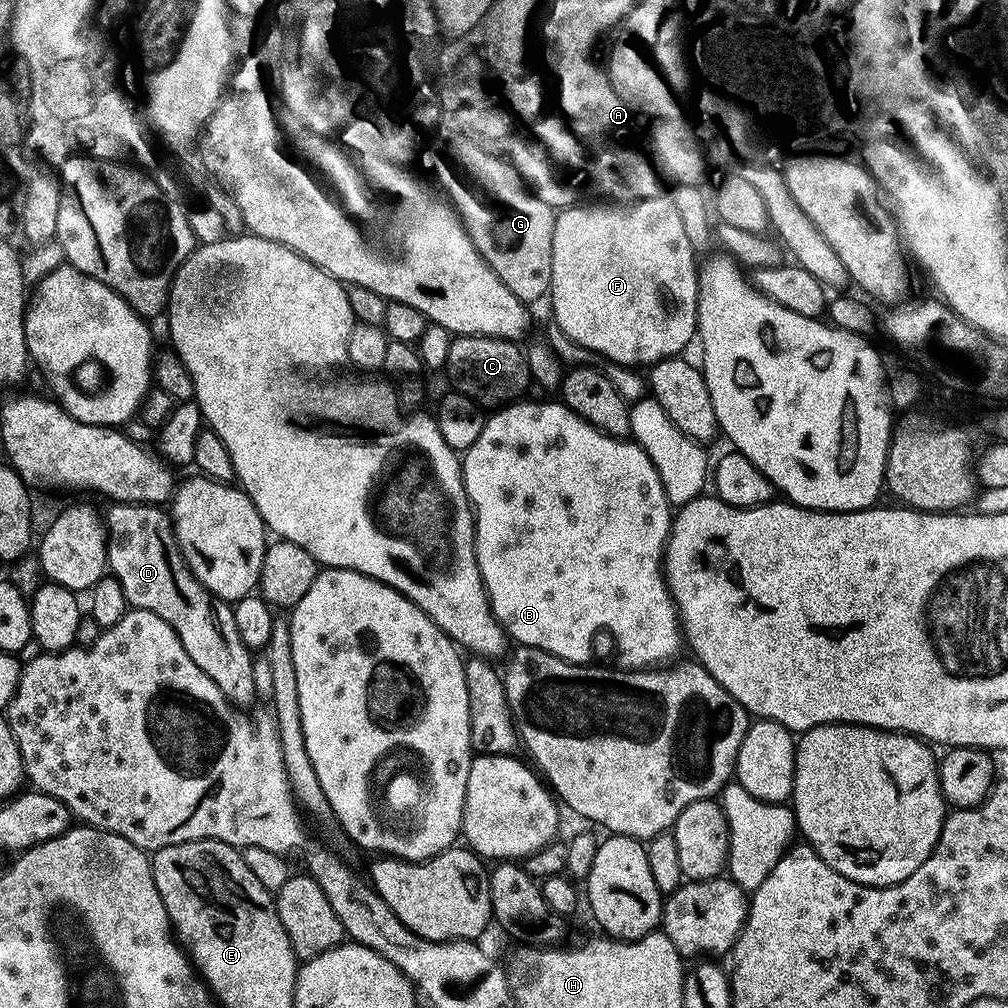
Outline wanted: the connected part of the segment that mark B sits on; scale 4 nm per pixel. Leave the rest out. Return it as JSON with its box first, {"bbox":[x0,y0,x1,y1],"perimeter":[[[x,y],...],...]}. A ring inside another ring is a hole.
{"bbox":[462,399,682,670],"perimeter":[[[528,399],[509,403],[493,411],[496,413],[493,416],[491,413],[485,419],[482,434],[478,434],[474,446],[470,446],[462,456],[465,494],[474,517],[476,565],[488,595],[488,605],[492,608],[496,621],[511,639],[513,636],[517,640],[517,645],[549,652],[551,656],[569,660],[572,664],[591,665],[595,656],[600,659],[597,661],[608,662],[613,656],[621,669],[648,670],[671,661],[671,656],[679,650],[680,644],[682,648],[682,625],[662,571],[662,557],[674,512],[658,478],[658,470],[639,444],[599,432],[592,424],[581,419],[577,412],[569,410],[567,404],[539,404],[536,400]]]}

